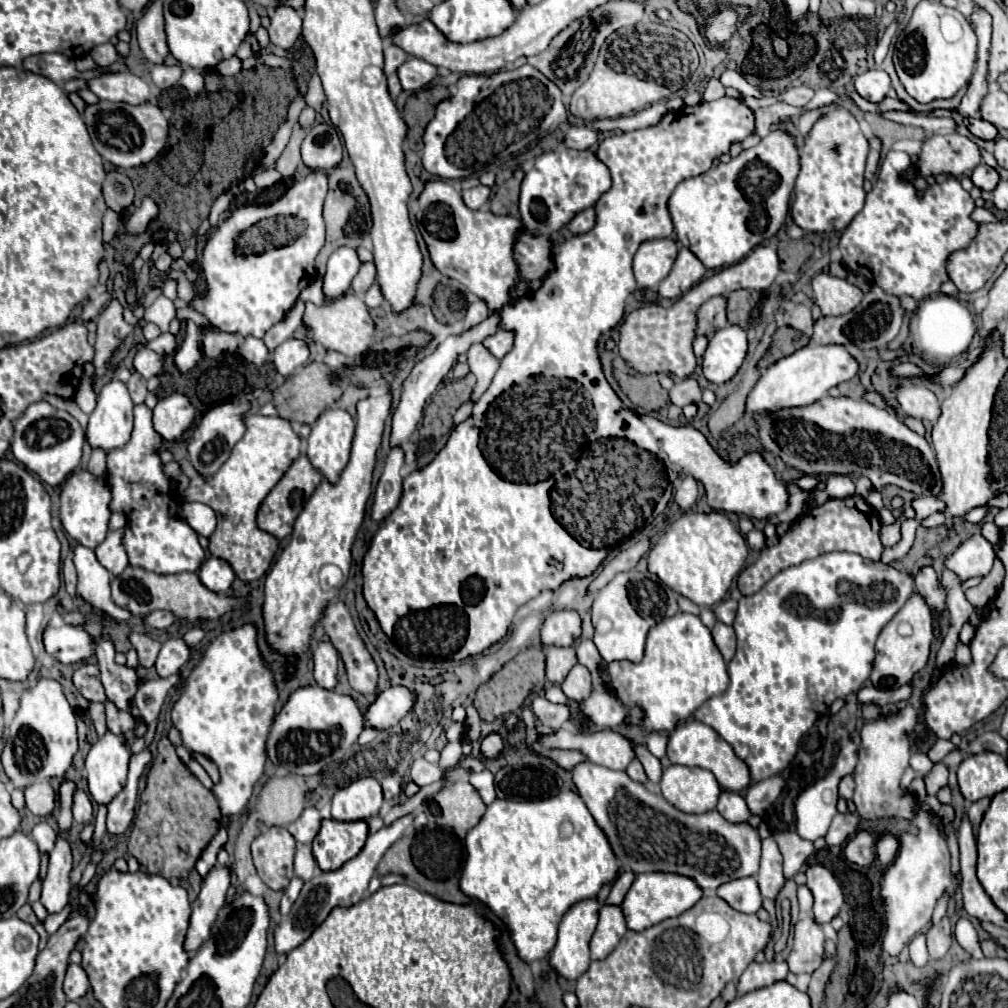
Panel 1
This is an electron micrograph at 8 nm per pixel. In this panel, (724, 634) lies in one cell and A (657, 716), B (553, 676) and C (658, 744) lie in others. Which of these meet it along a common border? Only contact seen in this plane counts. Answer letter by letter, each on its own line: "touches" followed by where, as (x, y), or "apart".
A: touches (717, 647)
B: apart
C: apart

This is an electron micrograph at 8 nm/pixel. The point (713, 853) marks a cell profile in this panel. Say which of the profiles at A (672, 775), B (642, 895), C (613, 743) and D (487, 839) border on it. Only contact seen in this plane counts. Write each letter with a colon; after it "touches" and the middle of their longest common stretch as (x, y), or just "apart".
A: touches (681, 809)
B: touches (675, 873)
C: touches (606, 767)
D: touches (597, 825)

